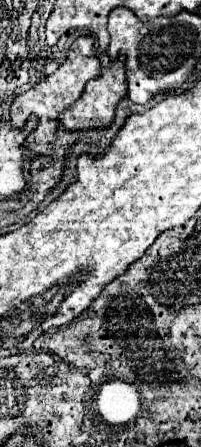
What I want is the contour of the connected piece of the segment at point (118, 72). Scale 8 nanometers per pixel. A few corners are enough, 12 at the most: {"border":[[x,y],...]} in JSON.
{"border":[[124,57],[60,113],[66,129],[104,127],[126,95]]}

